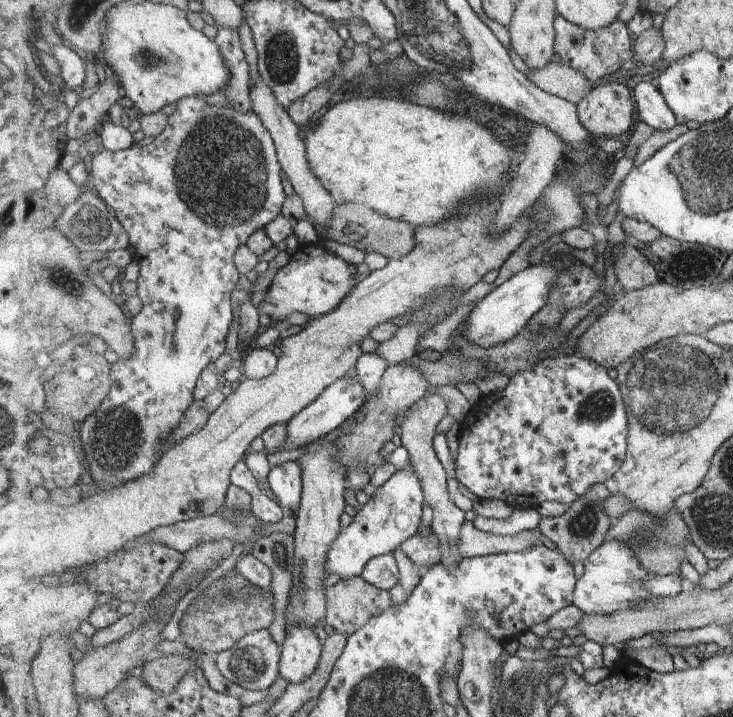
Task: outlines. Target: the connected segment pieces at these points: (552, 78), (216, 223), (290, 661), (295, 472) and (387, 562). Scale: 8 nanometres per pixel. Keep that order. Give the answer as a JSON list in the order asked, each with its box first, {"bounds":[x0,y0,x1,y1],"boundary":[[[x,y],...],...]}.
[{"bounds":[530,62,595,105],"boundary":[[[551,62],[545,68],[530,69],[533,84],[576,105],[589,96],[595,85],[583,72],[567,64]]]},{"bounds":[79,96,287,490],"boundary":[[[188,96],[180,99],[180,101],[176,104],[176,109],[169,116],[169,120],[167,123],[167,128],[159,135],[156,136],[154,141],[144,147],[140,147],[137,145],[133,145],[131,148],[122,151],[110,151],[107,149],[102,149],[96,152],[92,158],[91,164],[91,172],[89,178],[89,184],[94,188],[95,192],[106,201],[106,203],[116,212],[117,218],[119,222],[123,224],[125,230],[128,232],[131,250],[133,251],[134,261],[137,261],[140,265],[140,275],[137,279],[137,289],[138,289],[138,298],[142,301],[142,309],[141,311],[132,318],[131,321],[131,330],[133,330],[133,338],[135,338],[135,354],[131,356],[131,358],[118,359],[116,363],[113,363],[112,373],[111,373],[111,394],[107,396],[107,398],[103,401],[103,404],[98,408],[97,412],[94,415],[89,416],[81,426],[79,432],[81,432],[81,438],[83,438],[83,451],[84,456],[88,462],[91,462],[91,468],[89,470],[93,470],[93,476],[95,476],[95,480],[99,482],[97,484],[102,490],[115,488],[116,486],[125,484],[130,480],[135,480],[136,478],[141,478],[141,476],[145,476],[145,474],[149,474],[149,472],[153,472],[153,468],[157,466],[157,462],[161,460],[162,454],[164,453],[164,448],[167,448],[168,445],[164,445],[164,440],[170,438],[173,434],[173,431],[183,422],[183,416],[187,414],[187,410],[191,408],[191,404],[195,402],[193,399],[193,390],[195,390],[195,386],[197,386],[197,382],[199,382],[199,376],[203,374],[203,370],[205,368],[213,365],[216,361],[218,361],[223,354],[225,354],[225,348],[227,348],[227,334],[229,334],[229,328],[231,328],[231,320],[233,320],[233,306],[231,306],[231,296],[233,296],[233,290],[238,288],[241,283],[243,283],[243,278],[239,272],[237,266],[235,266],[235,254],[237,254],[237,250],[241,245],[247,245],[248,240],[257,232],[259,229],[264,229],[270,222],[273,222],[275,218],[282,214],[283,205],[285,204],[285,200],[287,197],[285,195],[285,186],[283,186],[283,176],[281,176],[281,172],[284,171],[283,165],[279,160],[278,148],[275,146],[274,137],[271,136],[271,133],[265,128],[265,124],[257,113],[253,110],[251,112],[247,112],[247,114],[243,114],[243,112],[239,112],[239,110],[235,110],[233,106],[230,104],[226,104],[224,106],[213,106],[213,104],[209,104],[209,102],[205,102],[203,96]]]},{"bounds":[280,626,322,683],"boundary":[[[293,626],[285,632],[280,674],[289,683],[307,682],[322,659],[321,640],[307,626]]]},{"bounds":[268,461,302,513],"boundary":[[[287,461],[272,467],[268,476],[276,500],[286,510],[297,513],[302,498],[302,468],[297,461]]]},{"bounds":[362,553,401,590],"boundary":[[[393,553],[379,555],[371,559],[362,574],[363,580],[381,589],[391,590],[399,584],[401,572]]]}]

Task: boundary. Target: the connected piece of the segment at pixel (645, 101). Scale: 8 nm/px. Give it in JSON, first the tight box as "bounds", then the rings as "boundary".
{"bounds":[635,81,678,130],"boundary":[[[641,81],[635,88],[641,118],[655,130],[671,130],[678,124],[675,114],[669,108],[663,93],[651,82]]]}

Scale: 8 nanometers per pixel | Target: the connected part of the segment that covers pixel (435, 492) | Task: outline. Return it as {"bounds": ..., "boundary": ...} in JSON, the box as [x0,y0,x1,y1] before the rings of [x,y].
{"bounds":[398,393,465,570],"boundary":[[[436,393],[432,396],[420,400],[419,403],[412,406],[403,416],[402,423],[398,429],[398,434],[401,438],[401,444],[407,448],[410,454],[410,466],[417,472],[419,480],[421,480],[423,492],[426,497],[426,502],[431,506],[433,518],[431,521],[431,532],[435,533],[441,541],[441,552],[443,552],[442,563],[453,570],[457,568],[465,556],[461,554],[459,547],[459,536],[461,529],[465,524],[465,512],[461,511],[449,499],[447,492],[447,470],[443,466],[441,460],[437,456],[434,447],[435,430],[439,426],[439,422],[449,413],[449,402],[443,396]]]}

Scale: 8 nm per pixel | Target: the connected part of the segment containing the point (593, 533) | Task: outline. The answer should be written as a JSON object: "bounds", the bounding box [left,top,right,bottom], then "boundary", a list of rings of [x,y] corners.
{"bounds":[539,483,612,564],"boundary":[[[606,483],[595,484],[587,494],[583,494],[573,505],[570,505],[567,512],[560,517],[541,516],[539,529],[542,534],[553,541],[559,550],[567,557],[567,560],[578,561],[585,564],[586,560],[605,541],[605,536],[612,525],[611,518],[603,510],[603,502],[611,496],[611,491]]]}

